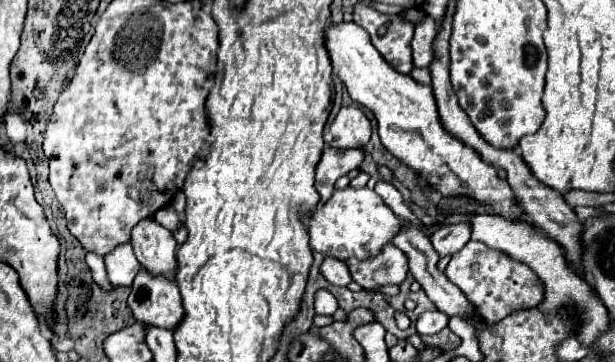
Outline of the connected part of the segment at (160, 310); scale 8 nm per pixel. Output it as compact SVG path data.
M144 269L134 277L128 307L138 323L174 331L184 317L178 285L168 277L152 277Z

